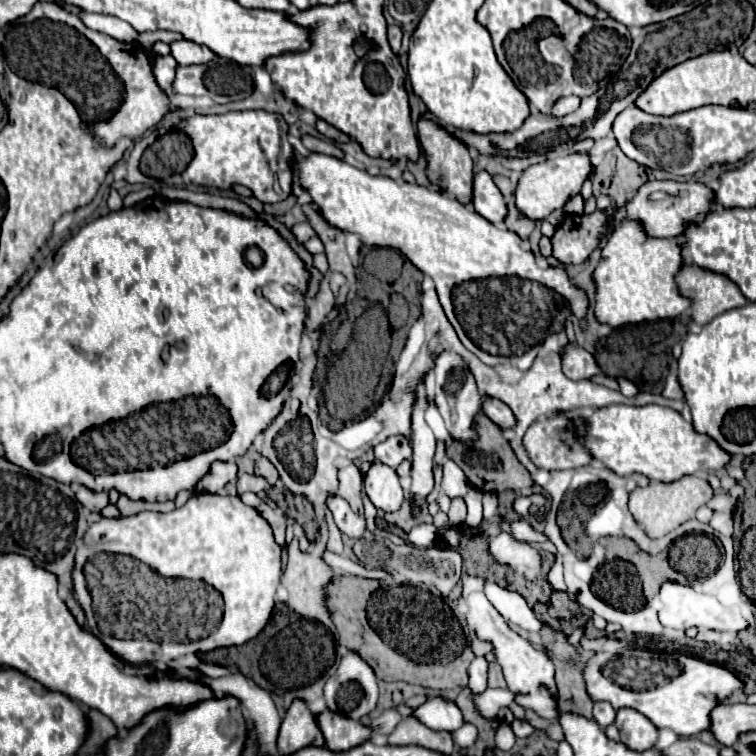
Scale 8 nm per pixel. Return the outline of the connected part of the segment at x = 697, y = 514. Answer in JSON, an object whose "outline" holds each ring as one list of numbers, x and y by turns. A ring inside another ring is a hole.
{"outline":[[684,476,684,478,680,478,678,482,672,482,672,484,652,480,644,488,640,488,640,486,634,488,630,492,628,508,634,514,636,522,644,526,644,530,650,538,662,538,662,536,666,536,668,533,679,529,679,527,682,527,681,537,690,533,703,533,719,539,722,532,730,537,730,542,729,540,723,542,724,548,727,548,726,546,732,546,732,542,734,545,733,517,732,515,729,517,719,516,718,513,708,508,707,504,710,498,712,498,712,488,710,488,706,478]]}

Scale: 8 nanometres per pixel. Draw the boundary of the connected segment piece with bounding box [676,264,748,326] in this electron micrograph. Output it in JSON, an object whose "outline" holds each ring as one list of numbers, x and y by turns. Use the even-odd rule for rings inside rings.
{"outline":[[688,264,676,276,678,288,692,300,692,318,698,324,708,324,718,314,746,306,748,300,740,288,724,274]]}

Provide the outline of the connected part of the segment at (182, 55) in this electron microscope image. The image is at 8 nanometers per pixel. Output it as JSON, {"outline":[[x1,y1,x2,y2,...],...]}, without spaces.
{"outline":[[178,40,170,44,172,56,178,64,190,66,190,64,206,64,214,58,212,50,206,50,206,46,198,46,196,42,186,42,186,40]]}

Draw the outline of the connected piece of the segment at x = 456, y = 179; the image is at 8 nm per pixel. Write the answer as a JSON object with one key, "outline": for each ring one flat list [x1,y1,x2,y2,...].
{"outline":[[420,116,418,120,418,138,428,160,428,178,444,192,454,194,460,202,468,204,472,198,472,176,474,176,472,174,474,164,468,148,462,146,462,142,458,142,458,138,454,138,442,124,424,116]]}

